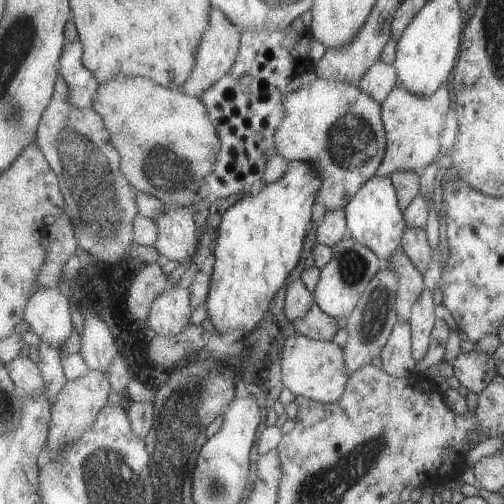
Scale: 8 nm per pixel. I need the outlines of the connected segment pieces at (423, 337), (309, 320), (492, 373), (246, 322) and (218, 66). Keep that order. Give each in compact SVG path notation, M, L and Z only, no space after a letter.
M425 289L420 299L415 303L412 310L412 341L413 356L419 362L429 352L431 346L431 332L437 322L435 316L435 302L433 302L433 291Z
M315 303L305 318L296 320L294 328L296 332L311 337L316 341L331 341L333 336L339 332L343 322L323 312L321 307Z
M477 350L459 353L452 365L454 376L469 391L477 395L482 393L497 376L497 366L493 356Z
M289 162L287 172L282 178L265 185L258 194L244 197L224 214L213 252L215 265L210 293L206 300L207 314L220 334L238 332L246 336L265 320L265 314L268 314L267 310L272 306L273 299L285 286L287 276L301 260L305 236L312 231L311 216L318 192L322 188L322 180L322 174L309 163Z
M213 8L208 29L204 32L198 48L194 71L181 88L181 91L189 96L201 99L207 89L219 82L234 67L239 56L241 39L241 28L229 20L226 12Z

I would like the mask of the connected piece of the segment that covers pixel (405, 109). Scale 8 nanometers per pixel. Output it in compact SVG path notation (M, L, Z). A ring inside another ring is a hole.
M402 83L394 86L382 104L382 117L386 125L388 147L386 158L377 175L389 177L397 171L415 171L420 174L442 154L442 130L446 125L449 106L453 102L452 88L443 84L432 97L422 97L407 90Z

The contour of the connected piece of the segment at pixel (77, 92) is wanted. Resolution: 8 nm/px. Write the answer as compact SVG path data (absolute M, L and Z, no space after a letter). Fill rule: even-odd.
M73 41L67 44L60 60L60 75L70 86L70 103L82 109L94 106L101 85L85 66L83 55L82 41Z

